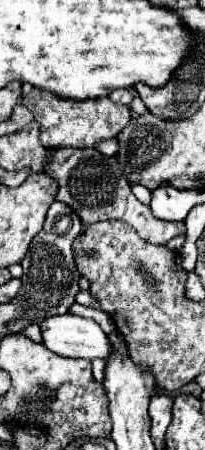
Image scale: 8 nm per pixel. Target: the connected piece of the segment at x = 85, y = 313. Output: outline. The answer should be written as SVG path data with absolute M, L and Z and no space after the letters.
M74 304L70 312L76 314L76 316L82 316L82 318L91 318L95 320L107 335L116 331L116 325L112 317L101 310L84 308L84 306L80 306L80 304Z

